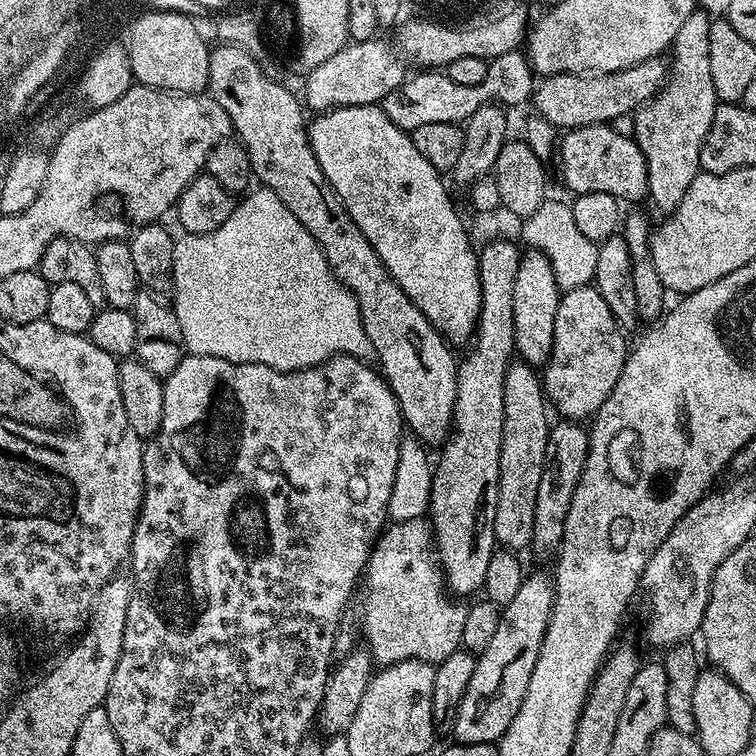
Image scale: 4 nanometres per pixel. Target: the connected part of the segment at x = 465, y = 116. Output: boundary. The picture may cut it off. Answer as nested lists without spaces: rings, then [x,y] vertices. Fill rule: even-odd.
[[[523,51],[507,52],[487,61],[488,73],[481,84],[459,84],[440,70],[420,70],[417,76],[409,75],[382,102],[386,118],[404,132],[411,134],[418,126],[429,122],[450,122],[463,125],[474,114],[474,110],[489,106],[503,106],[511,110],[524,104],[534,96],[534,73],[532,64]]]

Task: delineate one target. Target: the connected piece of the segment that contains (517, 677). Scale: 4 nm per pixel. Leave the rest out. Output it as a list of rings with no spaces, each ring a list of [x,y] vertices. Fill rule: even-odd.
[[[529,571],[514,602],[503,605],[500,621],[494,630],[494,638],[476,656],[474,678],[458,702],[458,714],[454,718],[451,735],[462,744],[490,744],[506,734],[526,690],[530,686],[530,674],[534,674],[534,662],[538,662],[538,650],[550,622],[552,603],[556,597],[554,580],[544,572]]]

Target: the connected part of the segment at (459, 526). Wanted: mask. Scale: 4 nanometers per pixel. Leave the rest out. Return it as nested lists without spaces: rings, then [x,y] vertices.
[[[492,240],[479,249],[476,265],[478,266],[480,289],[482,290],[480,317],[476,323],[476,331],[470,341],[470,347],[467,349],[467,351],[469,350],[468,357],[465,360],[461,359],[456,369],[456,405],[452,415],[452,427],[449,431],[448,439],[442,445],[444,453],[441,454],[440,461],[435,461],[432,474],[432,493],[429,495],[428,512],[430,513],[434,548],[438,553],[439,563],[442,565],[442,579],[447,591],[460,598],[468,598],[464,596],[470,595],[471,592],[479,593],[483,589],[484,579],[486,578],[486,566],[490,566],[492,553],[497,551],[498,548],[496,535],[494,534],[494,510],[498,506],[499,459],[502,455],[503,382],[506,380],[506,372],[516,351],[516,343],[514,342],[514,278],[518,278],[518,262],[522,255],[521,249],[518,250],[515,247],[517,245],[510,240]]]

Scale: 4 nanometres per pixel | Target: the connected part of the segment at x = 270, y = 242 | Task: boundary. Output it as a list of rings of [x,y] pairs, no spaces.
[[[256,186],[241,200],[244,201],[241,204],[239,201],[233,207],[230,218],[226,218],[226,222],[222,222],[222,226],[218,226],[218,230],[210,230],[210,234],[202,234],[201,236],[184,234],[181,235],[182,238],[179,237],[176,240],[174,246],[174,282],[170,296],[171,299],[176,299],[174,307],[178,326],[182,326],[185,349],[193,356],[213,356],[235,364],[261,364],[262,366],[270,366],[279,372],[297,372],[303,368],[313,368],[326,362],[330,357],[341,354],[361,358],[371,357],[373,351],[370,346],[370,338],[366,338],[366,330],[362,326],[362,314],[358,310],[358,302],[347,288],[341,286],[340,280],[330,270],[318,242],[314,242],[314,238],[306,230],[306,226],[302,226],[302,222],[298,222],[298,218],[294,218],[294,214],[290,214],[290,210],[286,210],[286,202],[282,202],[282,198],[278,198],[278,194],[274,194],[274,190]]]

